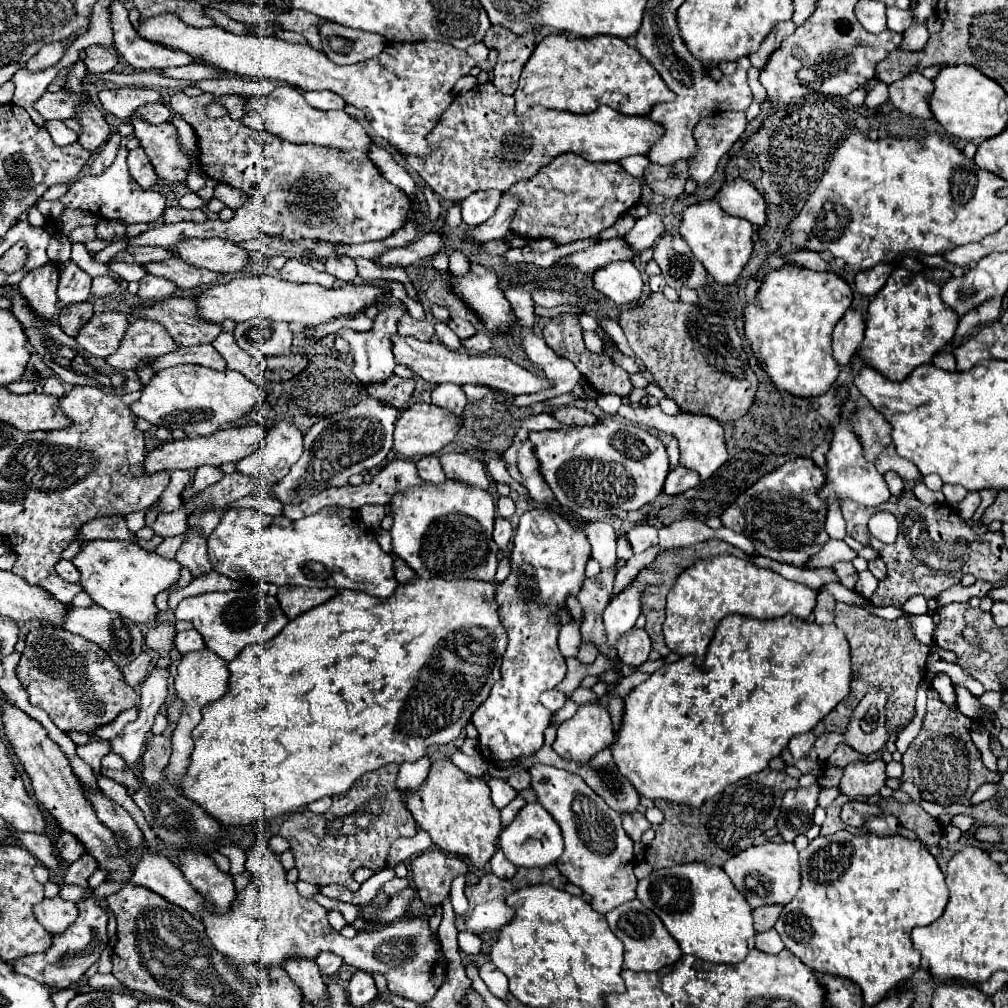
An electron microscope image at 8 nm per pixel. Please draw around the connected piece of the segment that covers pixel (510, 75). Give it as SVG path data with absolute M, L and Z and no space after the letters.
M490 26L484 36L484 44L498 52L498 60L494 66L494 80L492 84L502 94L514 94L518 88L518 78L522 66L530 58L536 48L536 36L542 32L540 26L532 26L526 34L518 36L504 26Z

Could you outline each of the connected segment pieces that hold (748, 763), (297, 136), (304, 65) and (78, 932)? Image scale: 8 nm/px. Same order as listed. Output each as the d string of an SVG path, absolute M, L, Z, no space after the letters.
M730 614L720 620L716 626L716 634L710 642L710 648L706 652L704 668L694 666L694 658L684 656L672 664L664 664L660 670L656 670L644 684L630 690L628 696L624 696L624 722L622 728L616 734L616 742L612 744L612 756L614 762L620 766L620 772L630 778L634 788L640 796L646 796L650 800L664 798L668 802L684 802L690 806L700 806L700 802L720 794L726 786L732 782L738 782L740 778L746 778L750 774L762 772L772 758L776 758L790 742L792 736L810 732L824 716L828 716L848 694L850 694L850 682L852 682L852 662L850 662L850 646L844 638L844 632L834 624L816 624L796 618L794 614L784 614L780 618L768 618L768 620L752 620L748 616Z
M280 86L272 90L268 96L250 96L244 102L244 110L246 112L242 116L242 122L246 126L258 132L276 134L278 138L284 138L288 142L310 142L340 150L360 150L364 154L368 154L368 146L372 142L358 120L350 118L346 112L312 108L304 100L304 96L292 86Z
M160 14L152 18L140 18L136 28L138 36L160 44L170 50L180 50L194 60L212 66L222 72L250 78L282 80L294 84L300 90L330 90L340 94L346 104L352 104L366 112L370 126L386 138L398 152L404 154L428 154L426 134L438 122L440 114L452 102L452 88L458 78L466 76L476 62L466 50L448 46L446 42L392 42L380 56L370 60L338 66L330 62L322 52L306 44L290 44L268 36L236 36L218 26L192 28L180 20L178 14Z
M94 896L80 902L78 908L80 908L80 914L78 914L76 922L72 922L72 926L68 926L68 930L64 930L62 934L56 934L52 946L46 952L24 956L24 958L18 958L12 962L12 966L18 974L30 976L40 984L44 984L48 988L58 988L58 990L68 988L70 984L78 982L86 974L86 970L100 958L102 950L108 944L108 936L106 936L108 916L106 916L104 908L100 908L96 904Z

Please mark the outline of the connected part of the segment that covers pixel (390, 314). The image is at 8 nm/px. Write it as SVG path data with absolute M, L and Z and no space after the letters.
M392 304L386 306L374 320L372 330L368 332L356 332L356 330L340 330L342 338L348 340L350 348L352 348L352 356L354 356L354 376L360 380L362 386L370 386L370 384L380 384L384 380L388 380L394 372L394 358L392 358L392 342L388 342L388 338L392 338L392 334L396 332L396 322L400 318L400 314L406 314L406 306L404 304Z

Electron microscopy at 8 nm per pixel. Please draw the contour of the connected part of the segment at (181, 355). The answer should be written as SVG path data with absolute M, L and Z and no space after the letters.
M200 344L200 346L192 346L192 348L178 348L170 354L156 358L152 364L144 366L138 372L138 380L142 384L148 384L160 370L180 366L180 364L202 364L202 366L208 366L208 368L214 368L214 370L226 368L224 358L214 350L212 344Z

